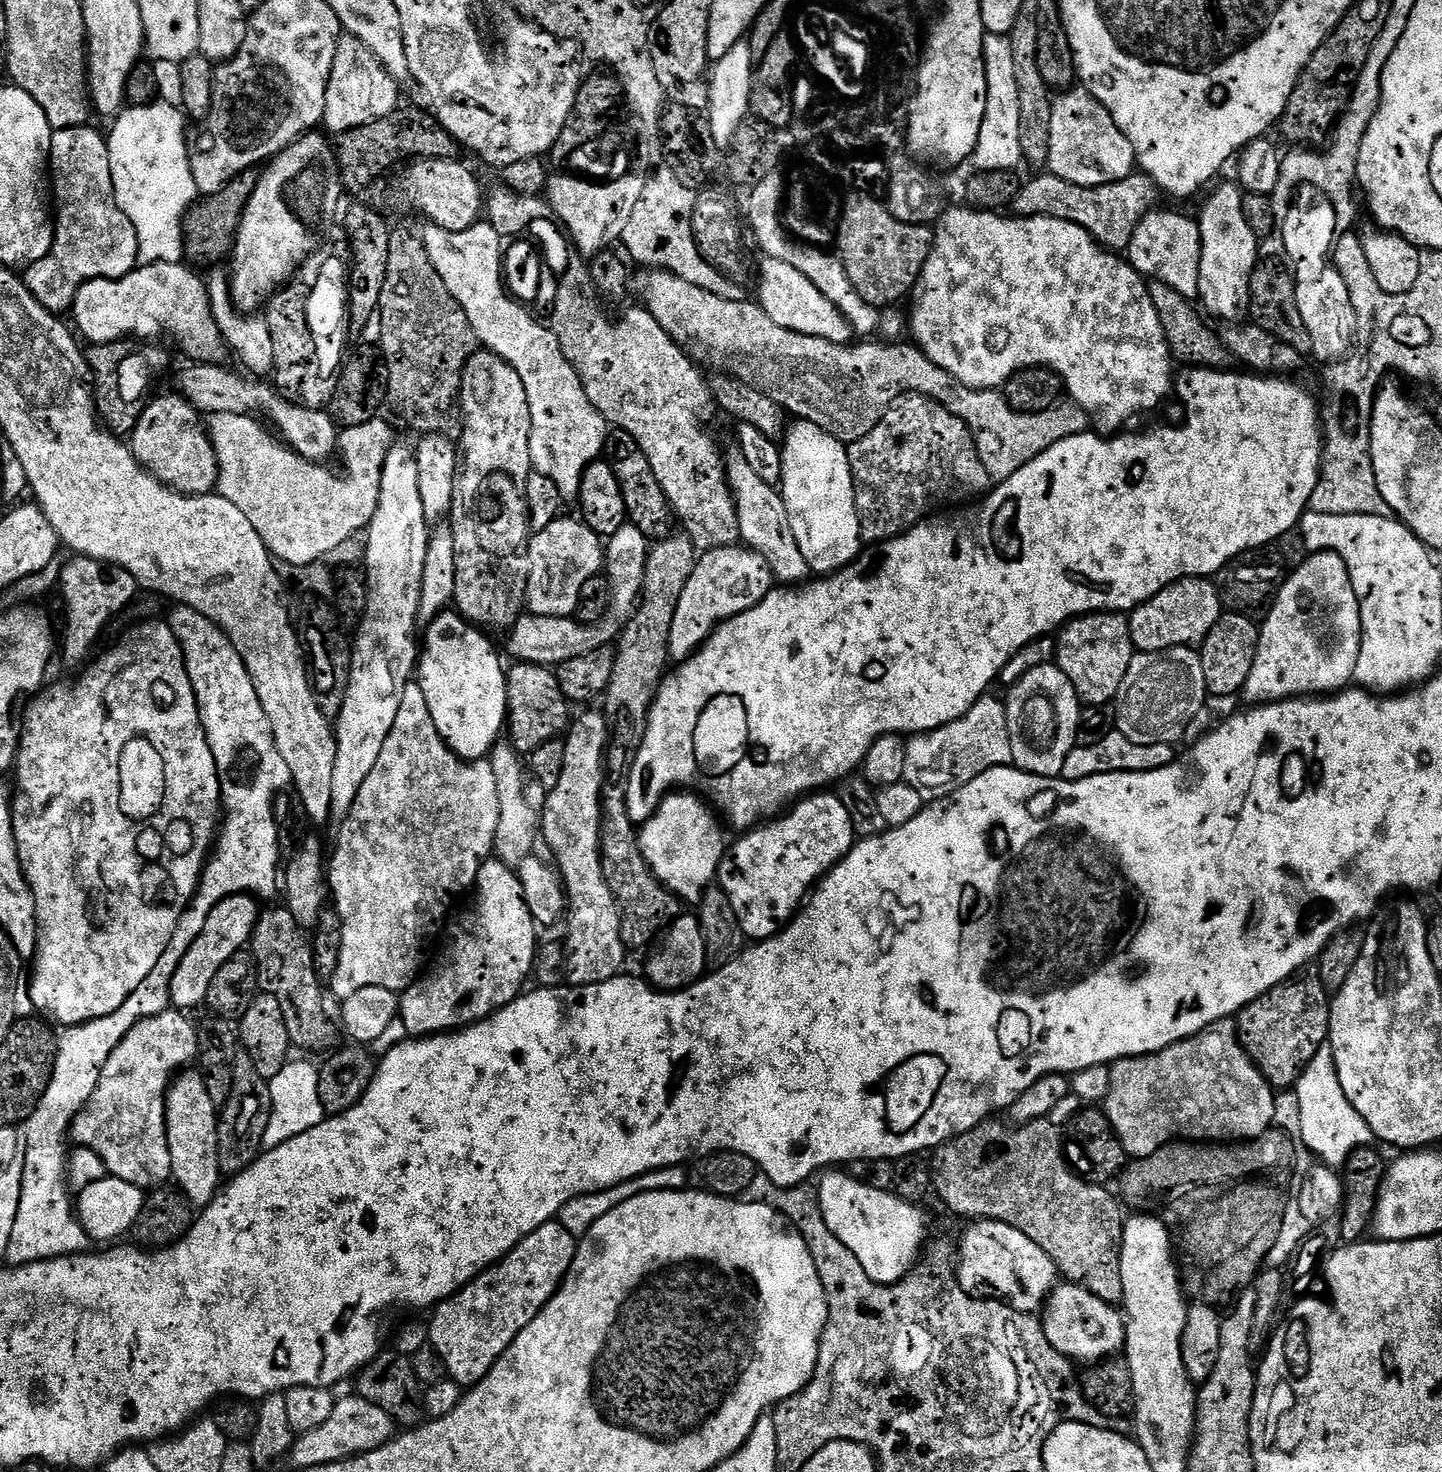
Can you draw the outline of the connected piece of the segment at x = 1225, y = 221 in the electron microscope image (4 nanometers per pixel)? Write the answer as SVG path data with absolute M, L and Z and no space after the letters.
M1235 183L1224 184L1204 204L1198 215L1200 237L1202 238L1202 258L1200 259L1199 303L1204 303L1203 311L1209 312L1226 322L1240 322L1250 312L1252 302L1252 272L1258 257L1258 241L1250 222L1244 213L1245 193Z

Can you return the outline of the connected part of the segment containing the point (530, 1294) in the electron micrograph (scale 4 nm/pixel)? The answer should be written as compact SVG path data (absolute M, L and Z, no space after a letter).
M559 1222L543 1224L541 1228L534 1230L534 1234L525 1236L522 1243L520 1243L511 1254L504 1257L500 1263L493 1264L492 1267L481 1272L475 1280L470 1281L466 1287L454 1293L448 1300L441 1300L440 1303L436 1305L434 1311L431 1313L431 1316L433 1315L432 1320L430 1319L430 1344L442 1358L442 1362L446 1366L446 1370L451 1379L455 1380L456 1383L461 1386L475 1386L480 1383L482 1378L486 1378L488 1371L500 1360L500 1355L512 1345L514 1338L518 1338L518 1334L522 1334L522 1330L526 1330L526 1326L530 1326L530 1322L534 1322L536 1315L552 1301L553 1294L559 1290L560 1285L564 1283L564 1279L568 1276L568 1271L572 1269L577 1247L577 1237L572 1236L570 1230L563 1228Z

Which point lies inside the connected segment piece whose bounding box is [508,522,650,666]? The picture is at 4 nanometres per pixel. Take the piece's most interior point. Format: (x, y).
(549, 640)

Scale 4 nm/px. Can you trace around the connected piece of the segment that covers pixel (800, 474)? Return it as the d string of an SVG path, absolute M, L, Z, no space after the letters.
M796 420L795 423L785 431L782 437L782 451L780 461L782 462L782 474L780 475L780 484L782 485L782 495L784 497L784 505L786 506L786 514L790 518L790 530L794 530L794 538L798 542L798 550L802 550L802 558L806 558L809 569L816 574L835 574L856 563L861 555L862 537L860 534L860 515L856 509L856 487L852 481L852 467L848 461L848 448L841 440L835 440L830 434L826 434L826 430L822 430L818 426L814 426L809 420Z

